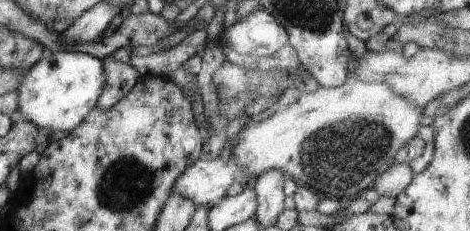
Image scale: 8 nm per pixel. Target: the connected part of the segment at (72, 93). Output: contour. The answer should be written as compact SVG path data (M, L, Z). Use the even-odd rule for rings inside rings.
M53 51L45 55L26 72L17 89L19 109L27 121L37 128L53 131L74 131L98 105L99 95L105 89L103 60L87 53Z

